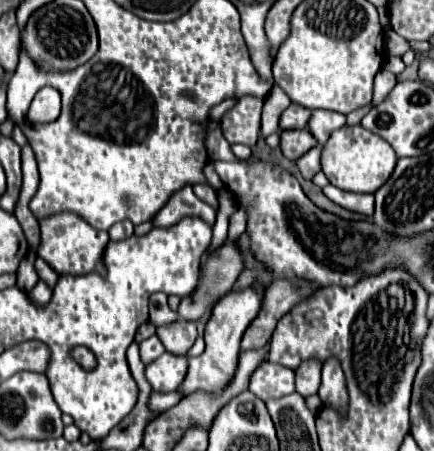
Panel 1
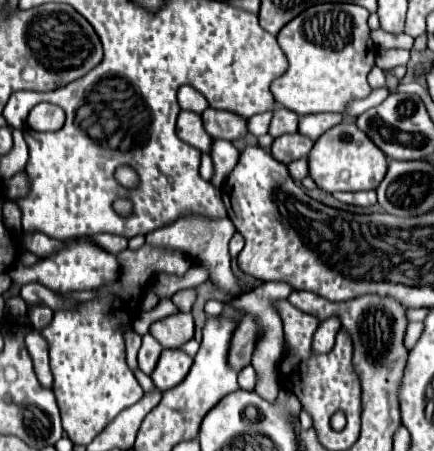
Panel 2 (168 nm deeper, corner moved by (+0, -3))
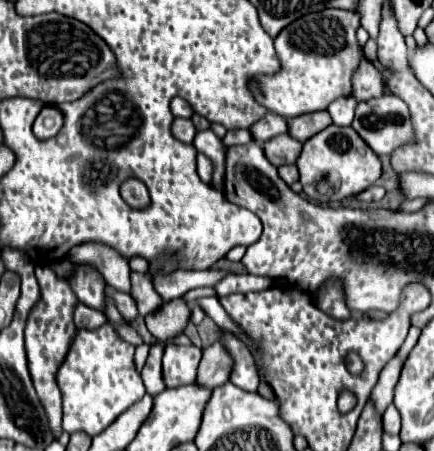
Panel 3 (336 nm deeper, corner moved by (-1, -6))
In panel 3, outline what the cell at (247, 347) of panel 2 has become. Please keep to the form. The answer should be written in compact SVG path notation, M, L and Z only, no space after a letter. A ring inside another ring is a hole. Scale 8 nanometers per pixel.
M215 342L213 346L203 350L203 358L199 364L199 374L197 374L197 384L215 388L225 382L229 382L231 370L233 370L233 356L229 350L223 346L223 342Z

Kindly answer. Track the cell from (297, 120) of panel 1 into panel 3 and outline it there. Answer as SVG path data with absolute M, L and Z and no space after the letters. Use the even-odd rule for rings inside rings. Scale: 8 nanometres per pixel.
M269 112L263 120L259 120L257 124L251 126L251 134L255 136L255 142L267 142L279 134L287 134L289 132L289 126L287 126L287 120L279 114L273 114Z

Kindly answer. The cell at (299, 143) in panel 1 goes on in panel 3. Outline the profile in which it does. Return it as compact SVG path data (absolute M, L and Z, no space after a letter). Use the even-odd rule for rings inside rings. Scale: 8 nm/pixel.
M283 134L283 136L275 136L275 138L267 140L263 150L271 164L283 166L283 164L295 164L295 160L301 154L301 146L303 144L299 140L291 138L289 134Z

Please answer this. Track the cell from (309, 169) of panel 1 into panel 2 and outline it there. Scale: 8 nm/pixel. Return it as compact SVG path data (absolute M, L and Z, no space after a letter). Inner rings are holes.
M298 159L298 161L292 161L288 165L288 171L290 171L290 177L294 181L302 181L306 175L308 175L308 165L306 165L306 159Z

